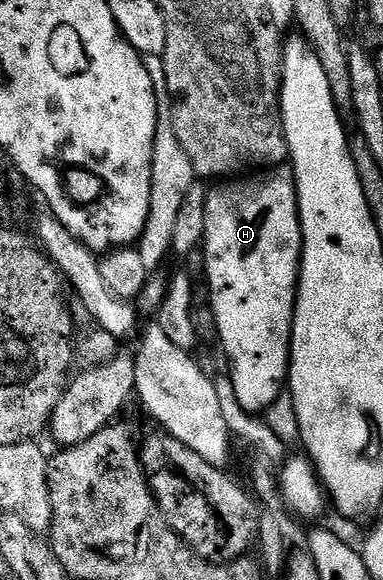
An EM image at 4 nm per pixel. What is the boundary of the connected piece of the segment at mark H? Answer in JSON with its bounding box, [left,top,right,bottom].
[202,163,304,414]

